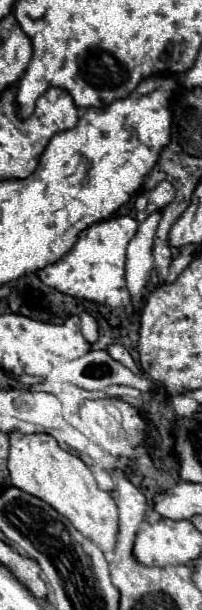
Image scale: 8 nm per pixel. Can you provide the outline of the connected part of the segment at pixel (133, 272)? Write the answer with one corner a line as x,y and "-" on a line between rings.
159,211
151,213
137,229
137,235
131,239
129,247
127,247
127,265
125,265
125,279
127,279
127,287
129,293
133,297
135,307
139,307
139,301
145,293
145,285
147,285
147,277
153,269
153,237
155,237
155,229
159,223
161,215

